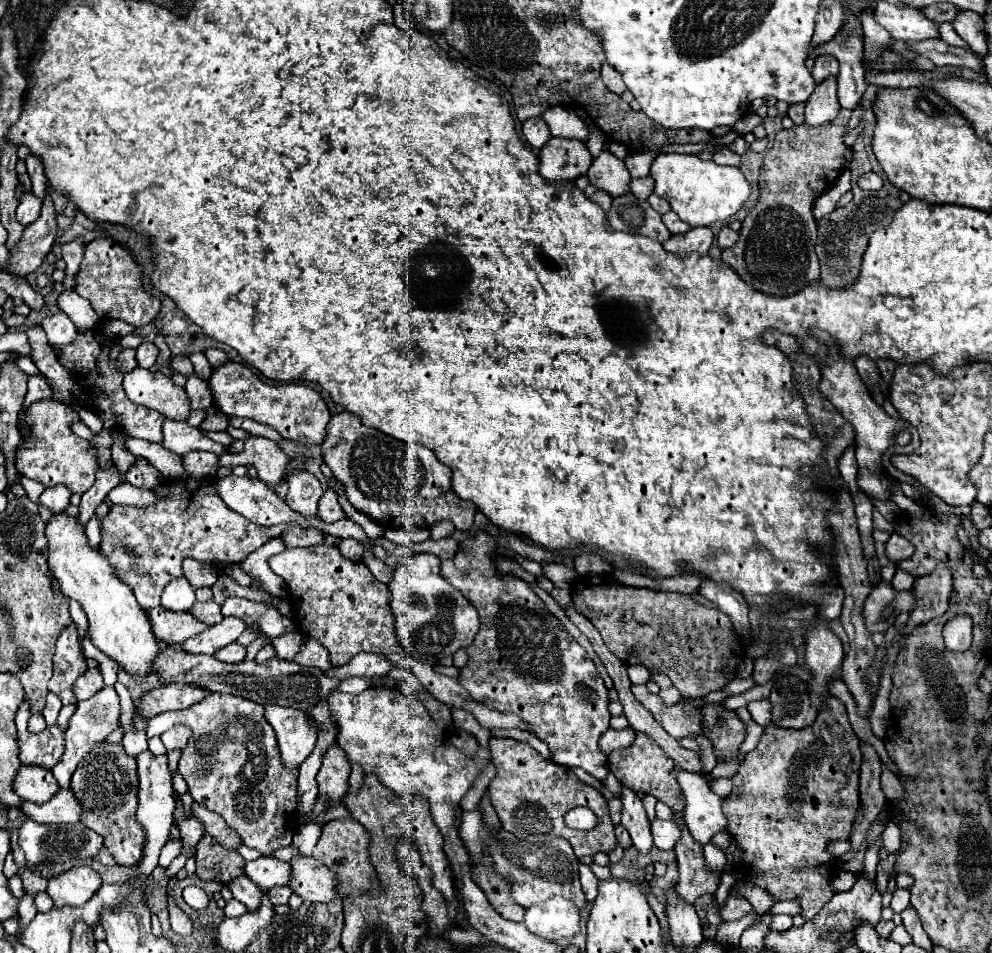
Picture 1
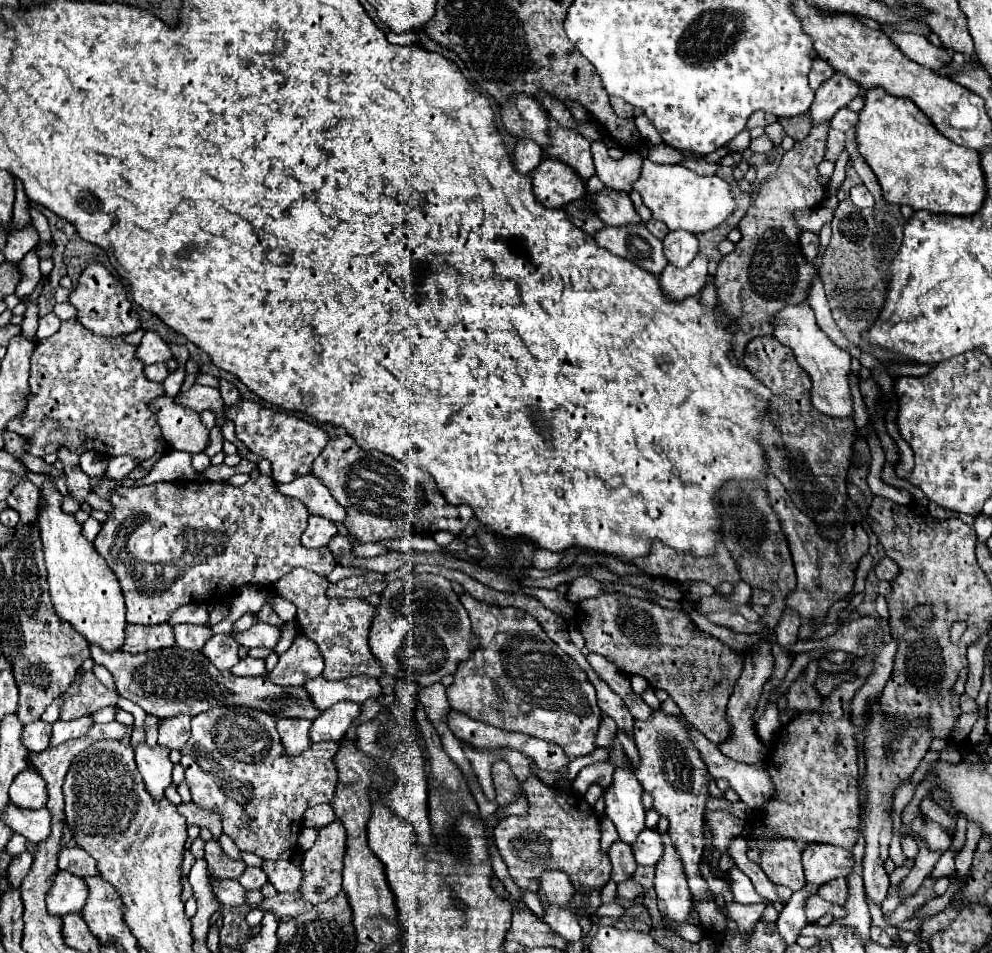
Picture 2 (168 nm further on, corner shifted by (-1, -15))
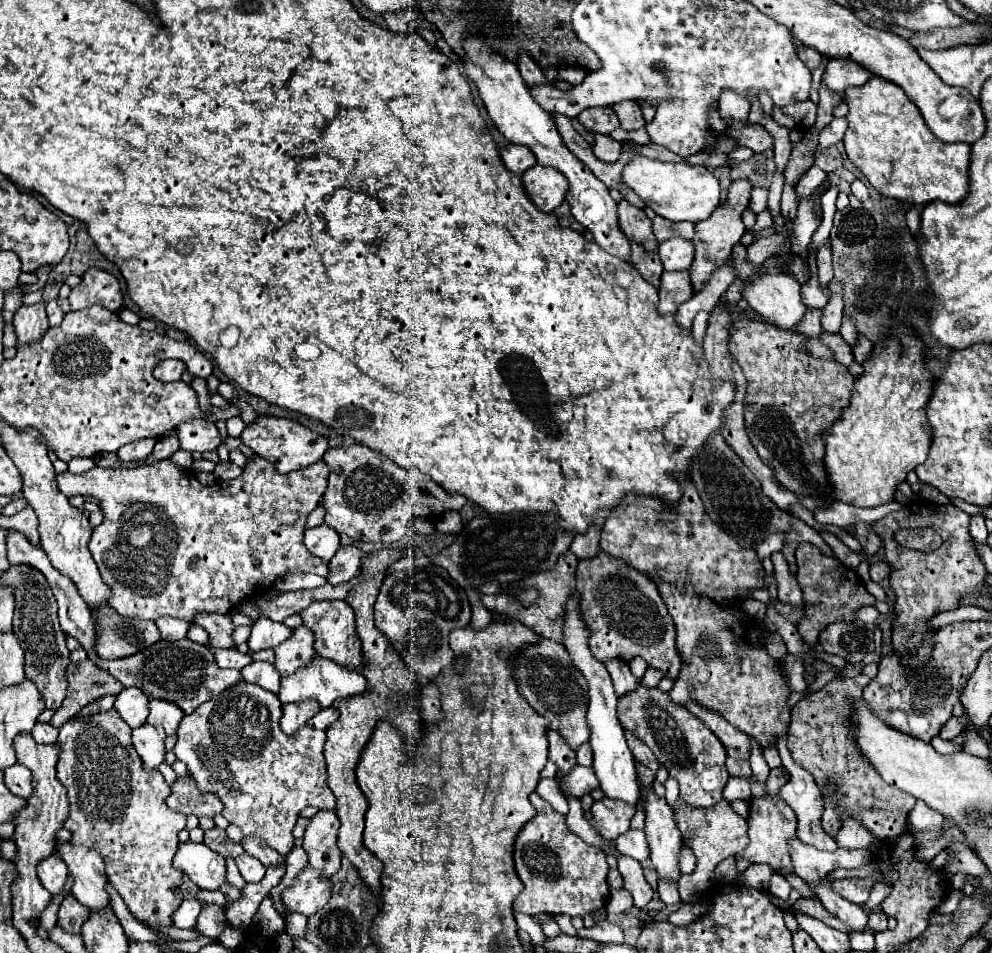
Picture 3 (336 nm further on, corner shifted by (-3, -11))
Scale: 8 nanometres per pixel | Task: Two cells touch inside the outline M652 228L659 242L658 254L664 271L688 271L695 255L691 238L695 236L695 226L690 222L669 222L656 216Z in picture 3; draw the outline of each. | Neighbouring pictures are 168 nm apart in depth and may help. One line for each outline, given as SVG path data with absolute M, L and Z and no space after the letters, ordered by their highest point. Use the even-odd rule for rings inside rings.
M656 216L652 228L659 244L677 237L690 240L695 236L695 226L690 222L669 222L669 219Z
M677 237L668 239L658 247L664 271L688 271L695 255L691 240Z

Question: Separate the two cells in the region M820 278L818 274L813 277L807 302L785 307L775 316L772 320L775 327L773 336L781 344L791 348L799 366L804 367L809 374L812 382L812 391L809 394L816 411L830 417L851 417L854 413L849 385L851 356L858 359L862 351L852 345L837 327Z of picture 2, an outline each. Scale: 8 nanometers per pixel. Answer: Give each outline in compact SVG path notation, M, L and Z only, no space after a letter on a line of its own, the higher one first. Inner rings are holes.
M819 275L813 277L813 283L811 283L811 291L809 291L809 297L807 297L807 303L814 311L816 323L819 325L821 331L823 331L829 339L835 343L835 345L849 352L852 357L858 359L861 355L859 347L852 345L849 340L841 333L841 330L837 327L833 319L833 315L830 310L829 303L827 301L827 294L823 281L820 280Z
M807 302L783 308L775 316L772 324L775 327L773 336L781 344L790 347L795 360L800 367L804 367L812 382L812 405L816 411L836 418L853 416L853 396L849 385L851 372L851 355L841 347L835 345L831 339L819 328L814 311Z

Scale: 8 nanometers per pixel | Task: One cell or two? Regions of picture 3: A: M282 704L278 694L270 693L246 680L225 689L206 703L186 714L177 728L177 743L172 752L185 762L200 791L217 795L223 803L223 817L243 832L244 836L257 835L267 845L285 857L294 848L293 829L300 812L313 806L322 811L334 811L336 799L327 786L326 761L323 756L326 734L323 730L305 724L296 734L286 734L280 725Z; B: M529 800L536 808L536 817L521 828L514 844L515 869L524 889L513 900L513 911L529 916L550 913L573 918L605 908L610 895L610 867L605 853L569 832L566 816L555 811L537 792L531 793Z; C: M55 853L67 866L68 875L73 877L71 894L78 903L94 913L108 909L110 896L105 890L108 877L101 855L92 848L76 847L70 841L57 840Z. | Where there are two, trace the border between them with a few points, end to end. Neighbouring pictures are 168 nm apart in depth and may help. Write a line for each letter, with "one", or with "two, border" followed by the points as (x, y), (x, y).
A: one
B: one
C: one

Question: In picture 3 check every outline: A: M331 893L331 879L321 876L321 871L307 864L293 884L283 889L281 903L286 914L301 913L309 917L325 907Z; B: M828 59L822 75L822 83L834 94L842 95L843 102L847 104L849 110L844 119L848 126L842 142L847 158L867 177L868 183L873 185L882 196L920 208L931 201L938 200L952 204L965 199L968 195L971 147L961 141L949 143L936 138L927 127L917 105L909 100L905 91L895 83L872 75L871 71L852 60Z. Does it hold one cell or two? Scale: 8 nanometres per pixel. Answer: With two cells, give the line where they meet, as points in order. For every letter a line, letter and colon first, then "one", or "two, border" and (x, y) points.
A: one
B: two, border (872, 76), (859, 86), (851, 85), (843, 95)

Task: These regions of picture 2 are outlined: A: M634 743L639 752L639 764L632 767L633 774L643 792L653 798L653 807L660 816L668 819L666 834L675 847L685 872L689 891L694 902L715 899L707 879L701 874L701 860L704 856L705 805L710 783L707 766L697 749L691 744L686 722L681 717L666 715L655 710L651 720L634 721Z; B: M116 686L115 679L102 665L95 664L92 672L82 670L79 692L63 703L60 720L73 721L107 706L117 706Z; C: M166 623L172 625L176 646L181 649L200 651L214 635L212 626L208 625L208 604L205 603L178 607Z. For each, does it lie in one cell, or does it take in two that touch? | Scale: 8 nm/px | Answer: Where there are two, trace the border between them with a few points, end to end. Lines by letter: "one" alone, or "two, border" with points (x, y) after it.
A: one
B: two, border (92, 671), (108, 688), (115, 691)
C: two, border (207, 624), (199, 625), (182, 622), (175, 623), (172, 626)

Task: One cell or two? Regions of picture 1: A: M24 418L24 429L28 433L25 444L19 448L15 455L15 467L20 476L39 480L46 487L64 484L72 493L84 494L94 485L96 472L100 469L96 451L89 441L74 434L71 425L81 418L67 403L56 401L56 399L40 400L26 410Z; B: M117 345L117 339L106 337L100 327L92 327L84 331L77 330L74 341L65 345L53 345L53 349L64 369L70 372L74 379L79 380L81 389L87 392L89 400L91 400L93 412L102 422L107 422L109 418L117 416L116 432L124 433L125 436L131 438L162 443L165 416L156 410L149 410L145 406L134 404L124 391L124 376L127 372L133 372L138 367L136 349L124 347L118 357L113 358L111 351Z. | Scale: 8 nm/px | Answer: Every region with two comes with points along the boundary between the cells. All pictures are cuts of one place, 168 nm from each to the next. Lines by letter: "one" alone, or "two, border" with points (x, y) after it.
A: one
B: one

